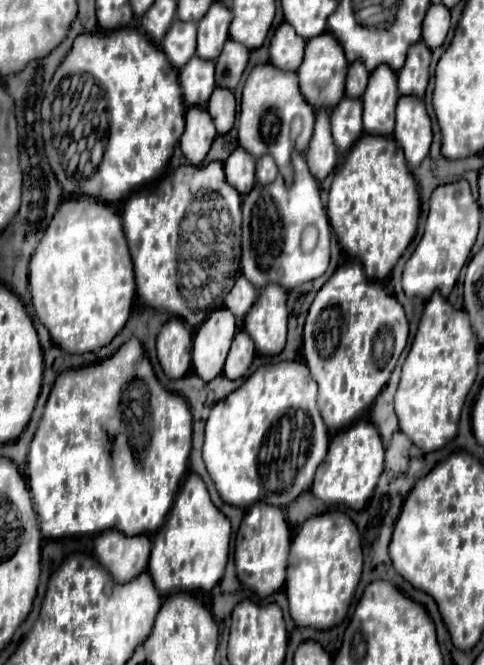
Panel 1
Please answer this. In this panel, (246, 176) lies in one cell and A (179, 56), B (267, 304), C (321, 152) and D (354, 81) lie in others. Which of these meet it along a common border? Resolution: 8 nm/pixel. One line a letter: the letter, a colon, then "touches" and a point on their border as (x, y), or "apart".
A: apart
B: apart
C: apart
D: apart

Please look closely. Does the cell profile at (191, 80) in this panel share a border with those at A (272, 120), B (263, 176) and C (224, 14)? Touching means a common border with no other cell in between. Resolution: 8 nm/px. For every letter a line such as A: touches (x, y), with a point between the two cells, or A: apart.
A: apart
B: apart
C: touches (204, 59)

